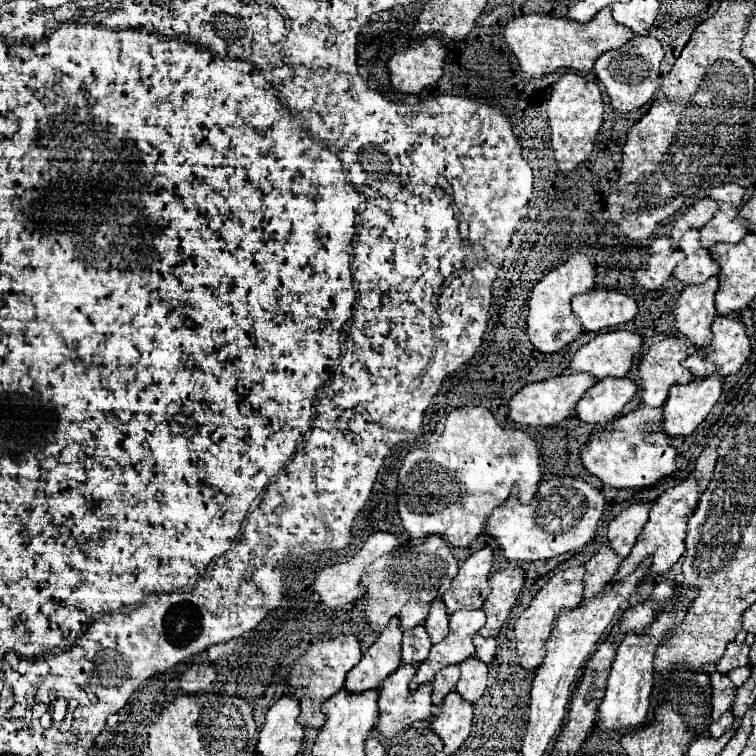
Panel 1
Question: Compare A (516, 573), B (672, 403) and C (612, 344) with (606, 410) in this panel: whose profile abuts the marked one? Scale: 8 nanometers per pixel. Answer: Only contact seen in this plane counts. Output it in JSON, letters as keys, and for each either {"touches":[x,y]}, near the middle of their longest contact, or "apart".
{"A":"apart","B":"apart","C":{"touches":[613,376]}}

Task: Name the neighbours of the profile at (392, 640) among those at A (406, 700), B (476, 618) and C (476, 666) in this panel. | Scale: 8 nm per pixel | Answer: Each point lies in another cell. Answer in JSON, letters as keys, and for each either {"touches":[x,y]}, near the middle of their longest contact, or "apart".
{"A":{"touches":[389,674]},"B":"apart","C":"apart"}

